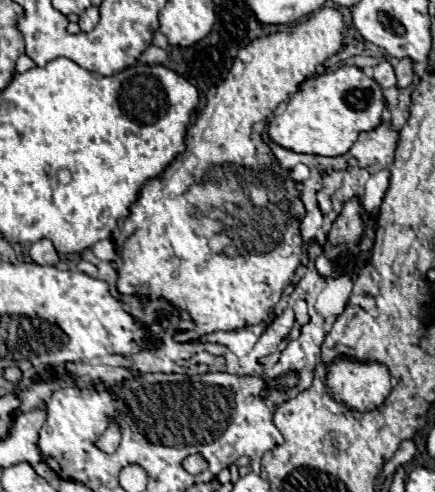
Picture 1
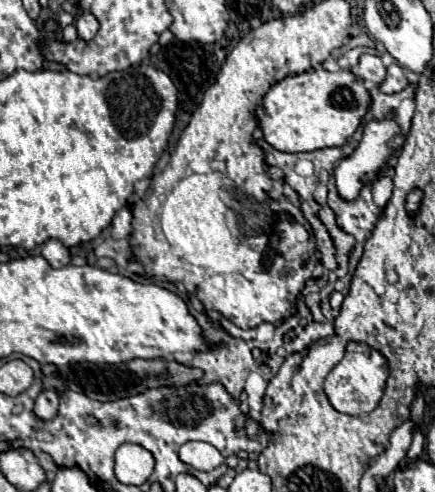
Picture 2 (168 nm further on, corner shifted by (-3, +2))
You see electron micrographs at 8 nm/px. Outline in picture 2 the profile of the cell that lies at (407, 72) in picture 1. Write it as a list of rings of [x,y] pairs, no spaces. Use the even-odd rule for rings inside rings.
[[[393,63],[387,69],[387,77],[383,79],[383,83],[379,83],[379,91],[383,91],[383,93],[397,93],[397,91],[405,89],[407,85],[409,85],[409,81],[407,81],[403,69],[397,63]]]

